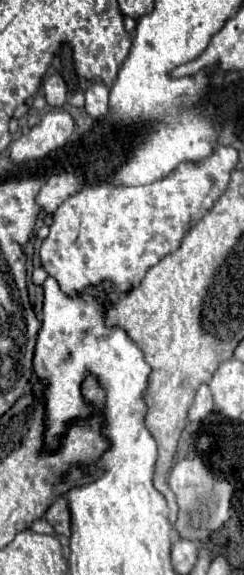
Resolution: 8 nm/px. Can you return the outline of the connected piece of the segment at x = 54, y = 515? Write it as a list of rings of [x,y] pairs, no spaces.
[[[59,496],[45,514],[45,520],[55,528],[57,536],[71,536],[71,512],[65,496]]]

